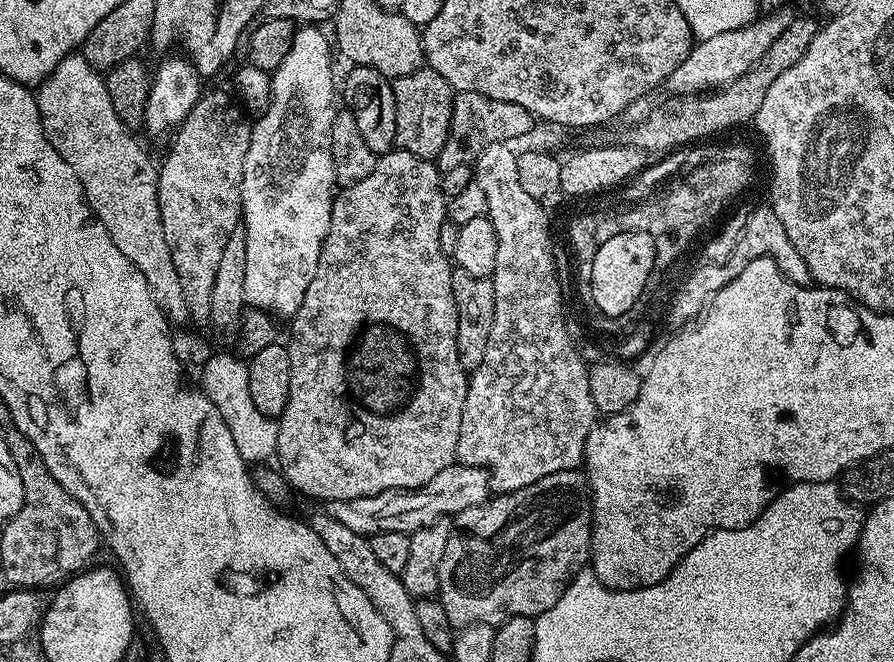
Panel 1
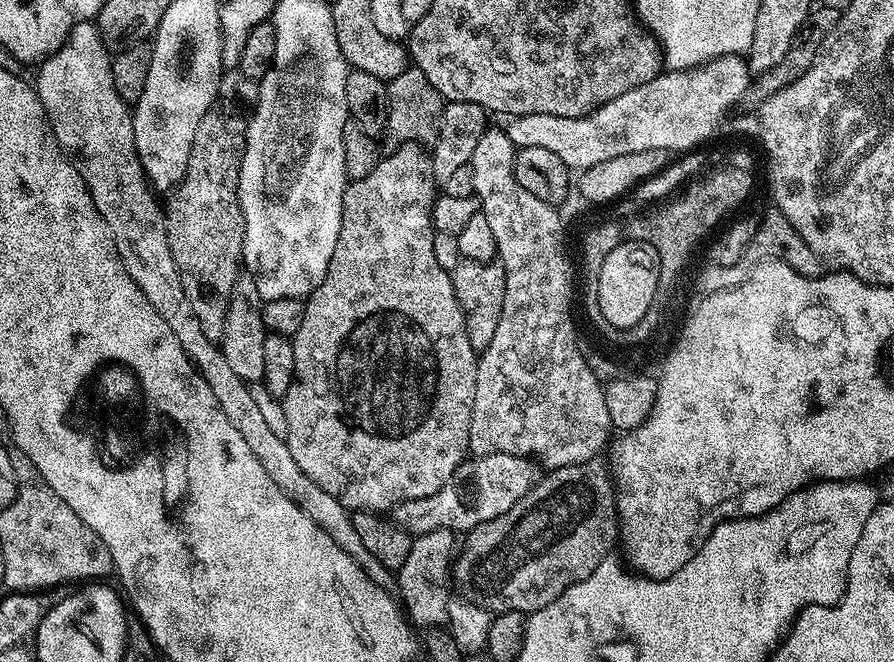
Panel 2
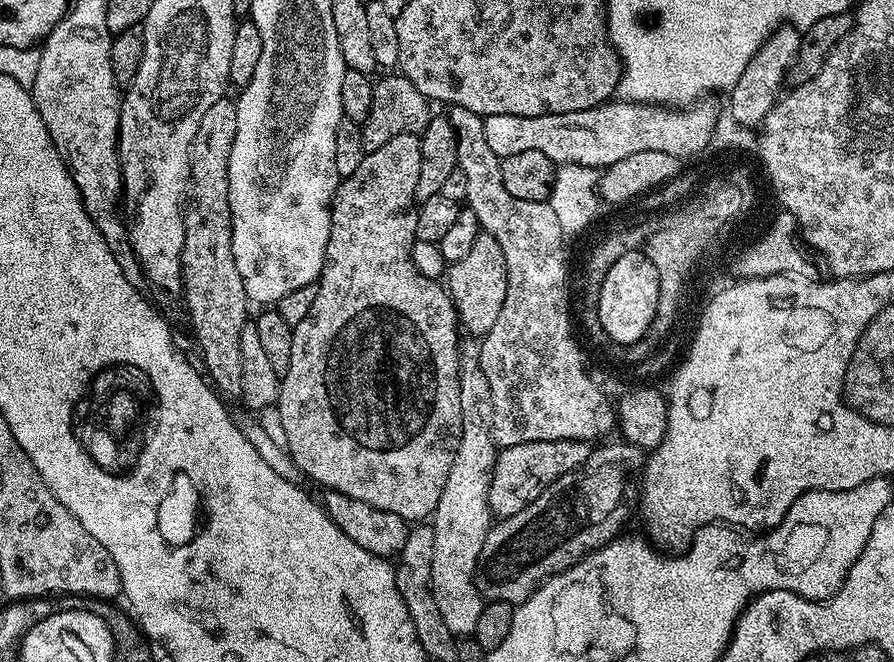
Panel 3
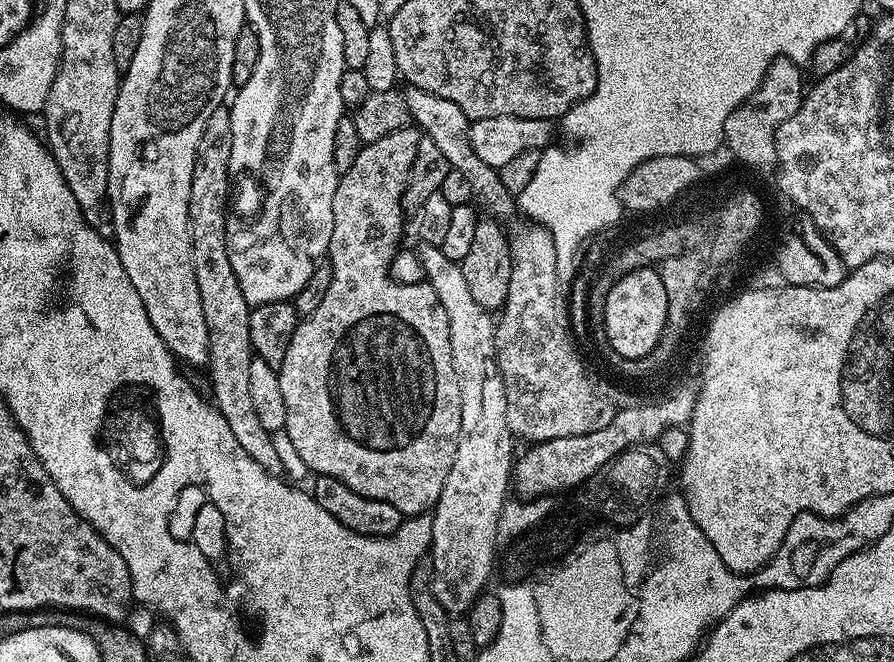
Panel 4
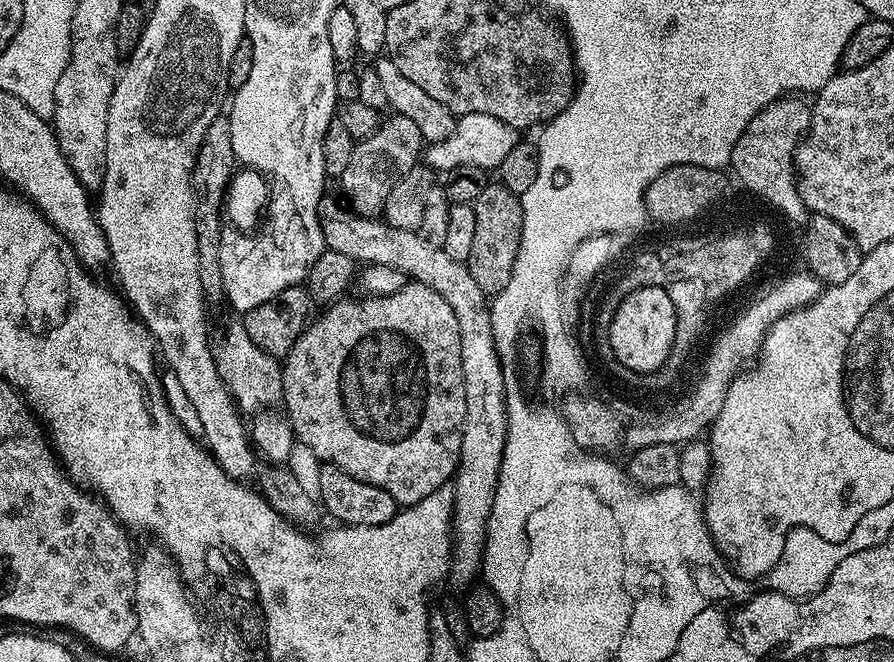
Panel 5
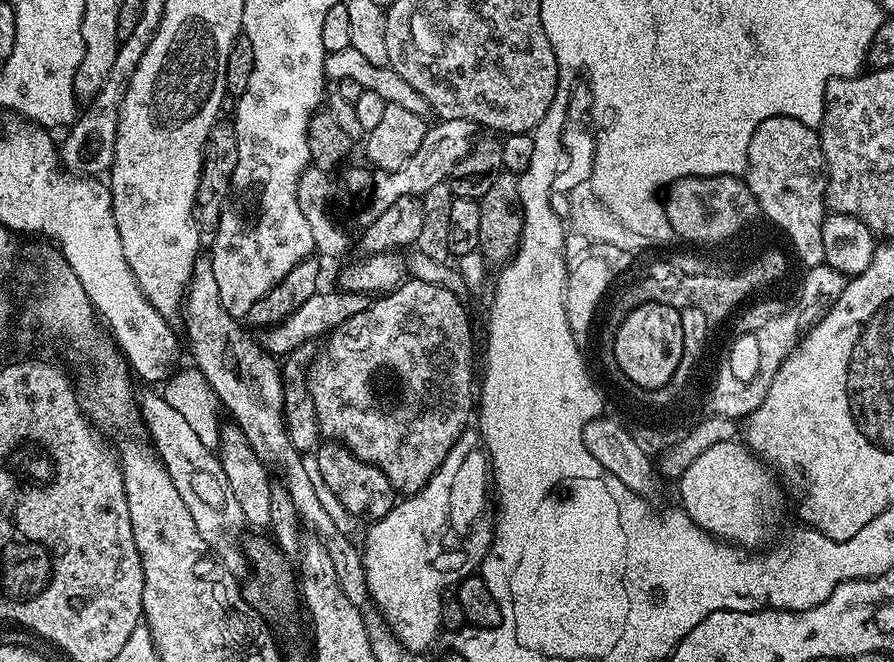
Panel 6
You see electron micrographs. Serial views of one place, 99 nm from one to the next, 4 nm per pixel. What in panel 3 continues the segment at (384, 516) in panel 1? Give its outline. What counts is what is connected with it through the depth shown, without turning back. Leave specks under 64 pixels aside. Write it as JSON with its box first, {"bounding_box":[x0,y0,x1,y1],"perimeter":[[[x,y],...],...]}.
{"bounding_box":[488,440,590,518],"perimeter":[[[555,440],[554,442],[530,442],[500,448],[496,464],[492,467],[492,481],[488,491],[488,504],[496,518],[513,516],[518,510],[526,510],[550,482],[558,482],[562,474],[579,472],[584,467],[590,451],[586,440]]]}

